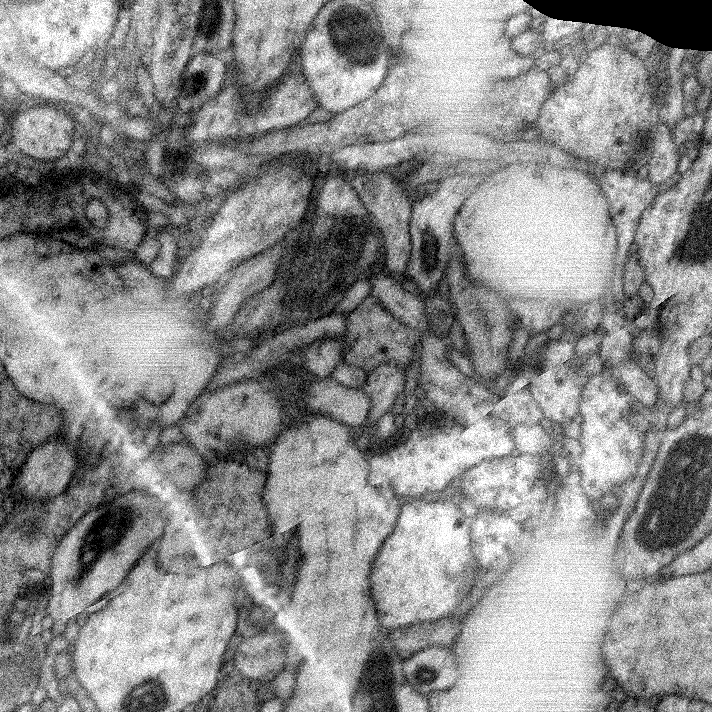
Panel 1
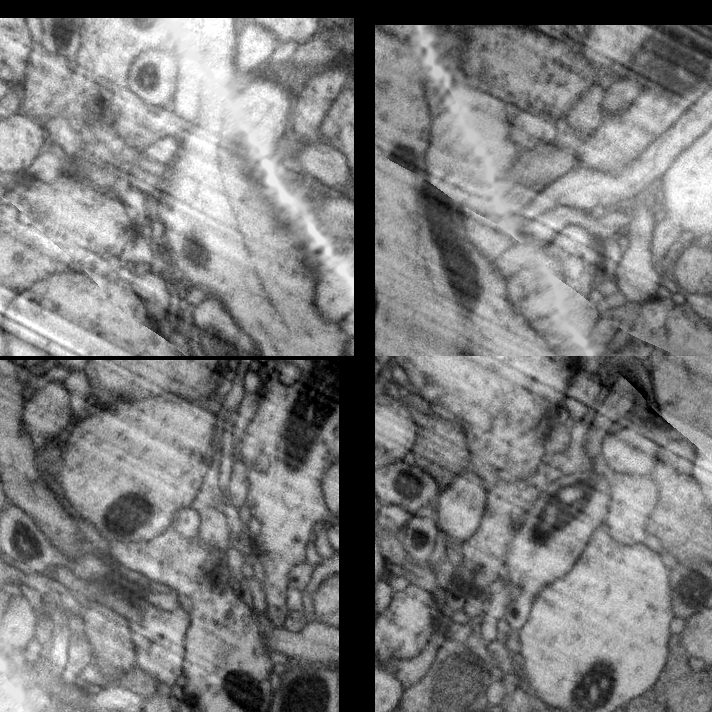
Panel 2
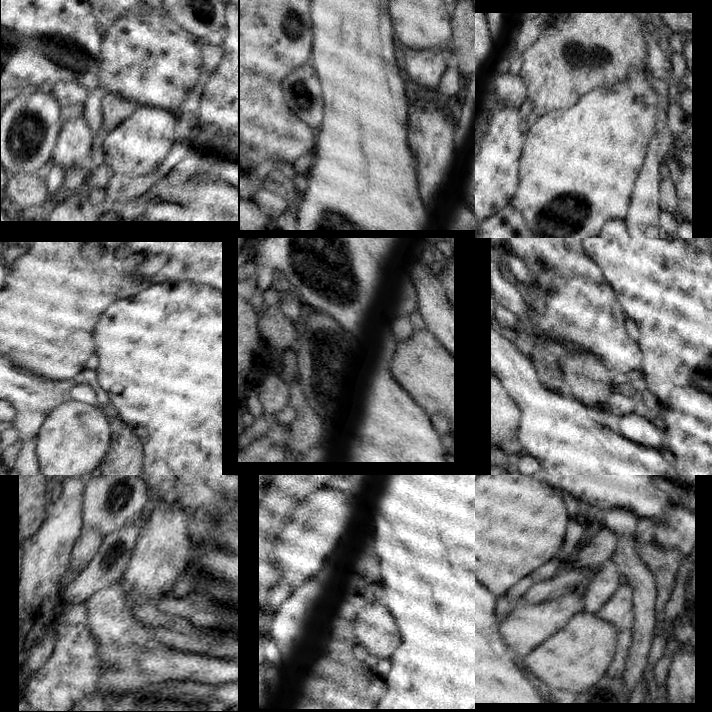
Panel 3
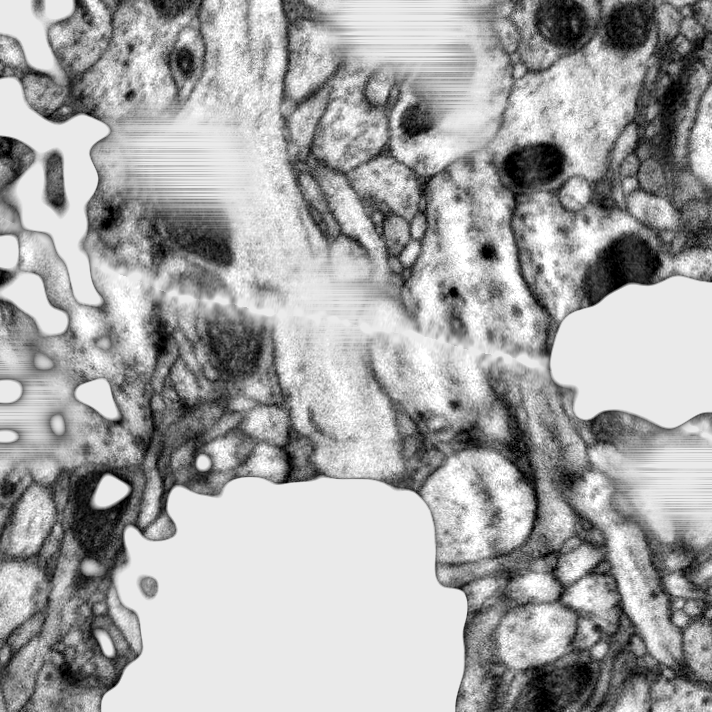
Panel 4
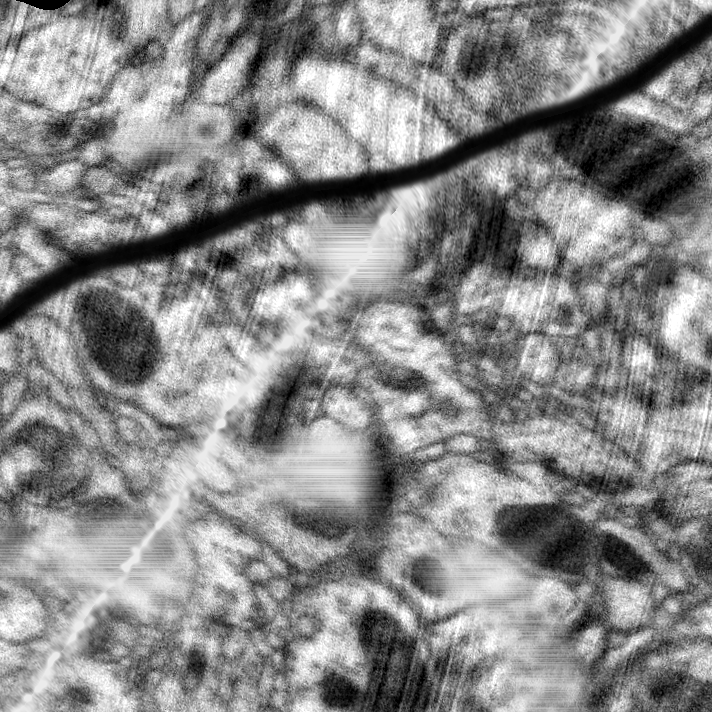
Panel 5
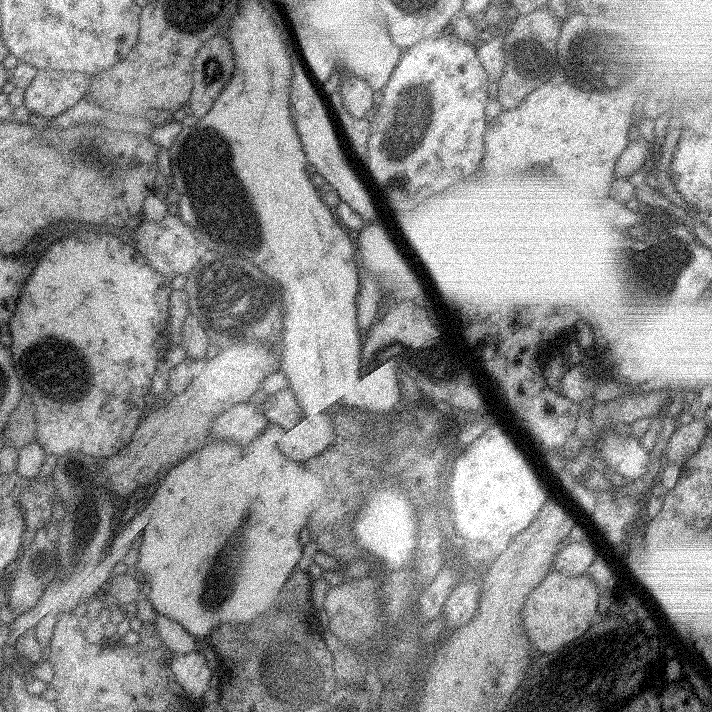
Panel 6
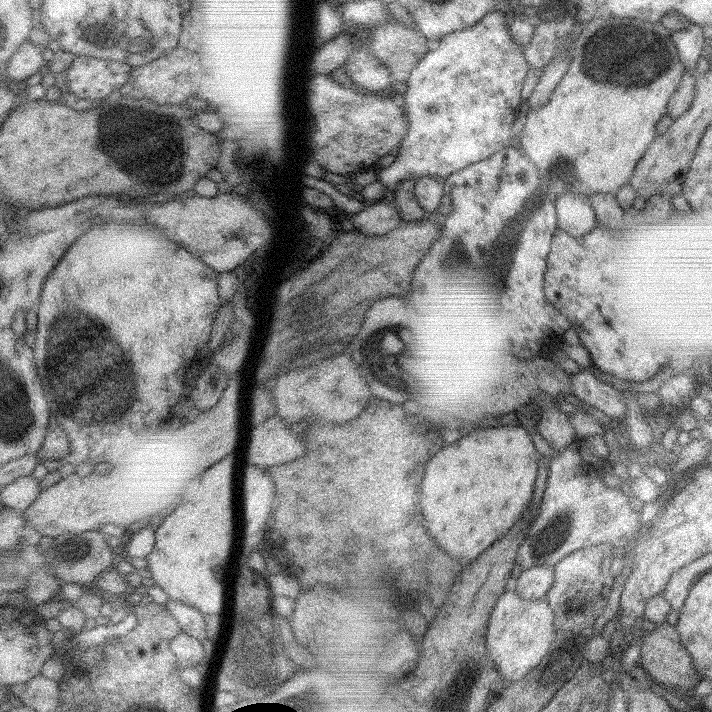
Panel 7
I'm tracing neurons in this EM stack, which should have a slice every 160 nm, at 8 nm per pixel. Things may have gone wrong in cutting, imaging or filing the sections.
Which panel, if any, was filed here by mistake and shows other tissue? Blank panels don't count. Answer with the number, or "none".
5

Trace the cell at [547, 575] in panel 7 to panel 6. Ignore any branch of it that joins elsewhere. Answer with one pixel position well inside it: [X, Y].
[575, 560]

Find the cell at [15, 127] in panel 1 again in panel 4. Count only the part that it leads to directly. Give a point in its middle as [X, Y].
[35, 99]

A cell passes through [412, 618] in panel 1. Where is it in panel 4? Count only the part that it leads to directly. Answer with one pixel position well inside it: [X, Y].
[476, 509]

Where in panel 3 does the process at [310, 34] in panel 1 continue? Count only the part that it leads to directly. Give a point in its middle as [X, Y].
[421, 17]

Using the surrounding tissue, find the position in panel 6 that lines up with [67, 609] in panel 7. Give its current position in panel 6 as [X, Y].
[72, 621]

